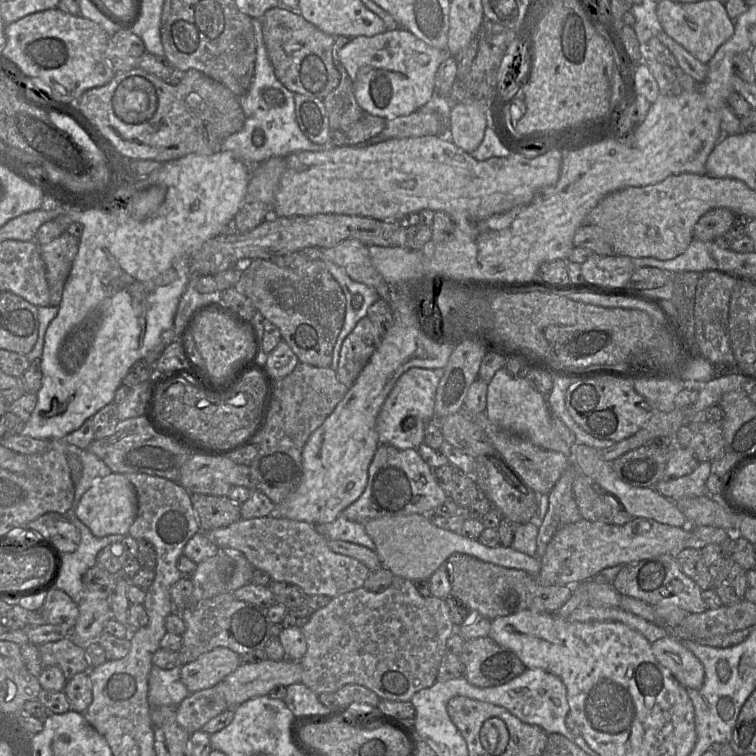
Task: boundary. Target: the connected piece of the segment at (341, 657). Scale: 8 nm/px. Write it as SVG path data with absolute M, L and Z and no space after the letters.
M394 576L391 585L382 592L371 592L362 586L332 598L326 606L314 611L309 621L300 629L307 643L307 651L299 661L302 668L301 683L315 694L335 693L346 684L358 684L373 691L380 700L405 702L410 701L416 692L428 688L435 683L441 658L446 653L447 639L454 633L456 628L451 621L449 608L445 599L440 599L432 595L423 597L419 594L411 580Z

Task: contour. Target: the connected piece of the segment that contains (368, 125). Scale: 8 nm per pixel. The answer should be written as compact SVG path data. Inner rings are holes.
M346 36L334 37L333 61L341 78L337 88L323 99L329 118L330 143L332 146L358 145L378 135L385 128L387 120L366 112L357 103L353 91L353 82L338 57L339 50L350 42L351 38Z

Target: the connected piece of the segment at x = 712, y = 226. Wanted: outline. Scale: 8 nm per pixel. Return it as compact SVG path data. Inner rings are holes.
M716 208L707 211L696 223L693 239L714 241L732 227L736 215L729 209Z

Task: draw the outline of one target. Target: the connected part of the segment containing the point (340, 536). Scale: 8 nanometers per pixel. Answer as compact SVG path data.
M342 513L325 526L316 526L316 530L328 540L341 540L365 546L375 551L375 544L366 533L363 524L350 521Z

